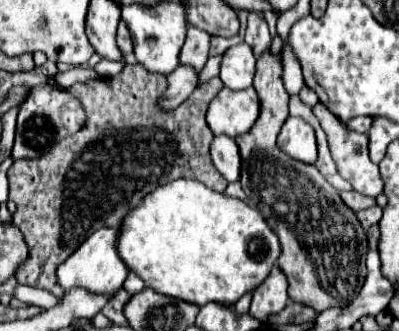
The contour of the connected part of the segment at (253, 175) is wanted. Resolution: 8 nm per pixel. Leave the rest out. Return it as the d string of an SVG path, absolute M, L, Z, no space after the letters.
M269 51L257 61L257 73L253 79L253 87L259 95L261 111L259 111L259 119L255 121L255 127L251 127L251 131L247 131L247 135L239 135L239 139L237 139L239 153L241 153L239 183L245 191L245 195L253 201L253 205L265 215L267 223L271 223L271 227L275 229L275 233L281 241L283 251L281 251L277 265L287 275L291 301L305 303L305 305L313 307L317 313L321 313L329 307L347 307L359 295L359 291L365 283L365 277L367 277L367 267L365 267L365 259L367 259L367 251L369 251L367 233L361 227L357 215L343 203L339 191L335 191L335 187L331 187L331 183L327 183L327 179L323 179L323 175L319 175L315 165L299 163L277 147L277 135L279 135L285 119L289 117L289 111L287 111L289 95L283 87L281 73L283 73L281 59L273 57Z

